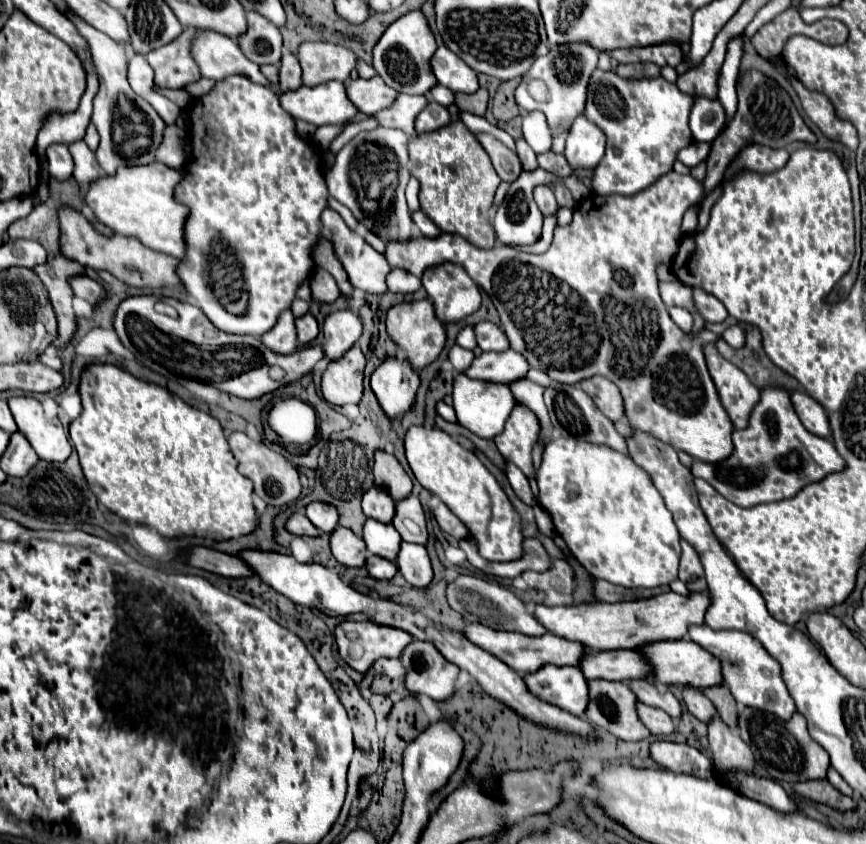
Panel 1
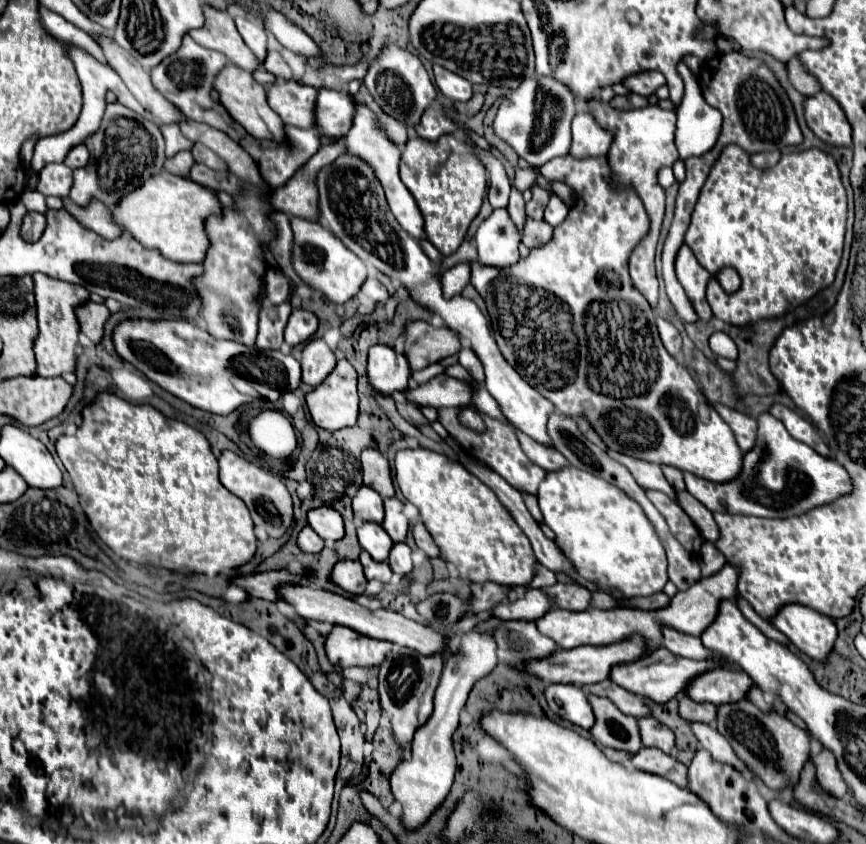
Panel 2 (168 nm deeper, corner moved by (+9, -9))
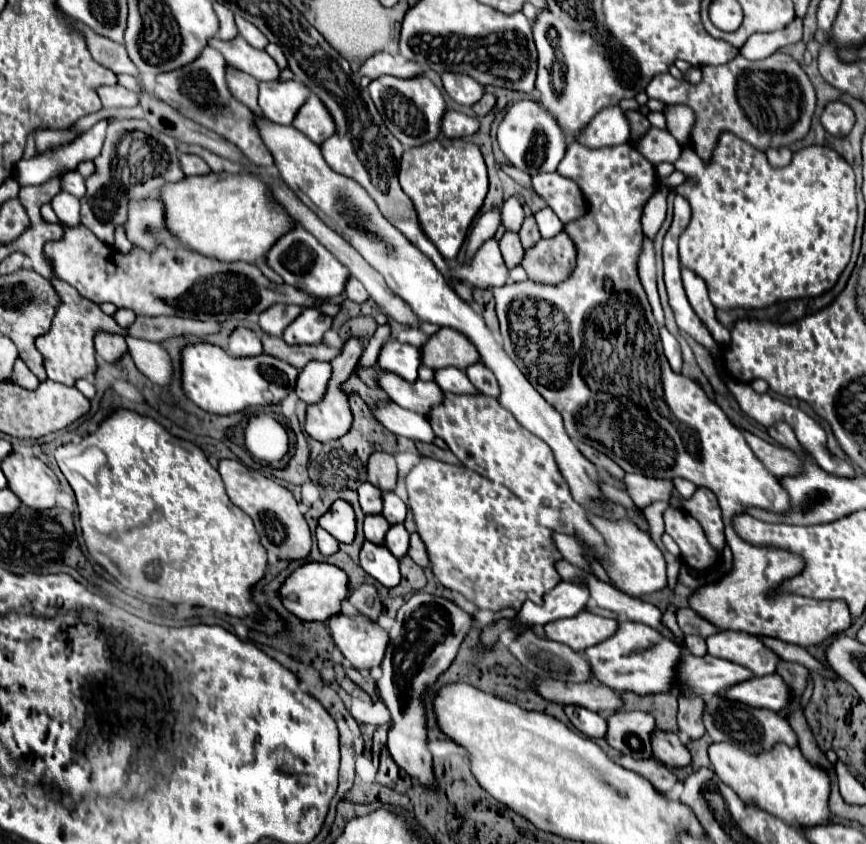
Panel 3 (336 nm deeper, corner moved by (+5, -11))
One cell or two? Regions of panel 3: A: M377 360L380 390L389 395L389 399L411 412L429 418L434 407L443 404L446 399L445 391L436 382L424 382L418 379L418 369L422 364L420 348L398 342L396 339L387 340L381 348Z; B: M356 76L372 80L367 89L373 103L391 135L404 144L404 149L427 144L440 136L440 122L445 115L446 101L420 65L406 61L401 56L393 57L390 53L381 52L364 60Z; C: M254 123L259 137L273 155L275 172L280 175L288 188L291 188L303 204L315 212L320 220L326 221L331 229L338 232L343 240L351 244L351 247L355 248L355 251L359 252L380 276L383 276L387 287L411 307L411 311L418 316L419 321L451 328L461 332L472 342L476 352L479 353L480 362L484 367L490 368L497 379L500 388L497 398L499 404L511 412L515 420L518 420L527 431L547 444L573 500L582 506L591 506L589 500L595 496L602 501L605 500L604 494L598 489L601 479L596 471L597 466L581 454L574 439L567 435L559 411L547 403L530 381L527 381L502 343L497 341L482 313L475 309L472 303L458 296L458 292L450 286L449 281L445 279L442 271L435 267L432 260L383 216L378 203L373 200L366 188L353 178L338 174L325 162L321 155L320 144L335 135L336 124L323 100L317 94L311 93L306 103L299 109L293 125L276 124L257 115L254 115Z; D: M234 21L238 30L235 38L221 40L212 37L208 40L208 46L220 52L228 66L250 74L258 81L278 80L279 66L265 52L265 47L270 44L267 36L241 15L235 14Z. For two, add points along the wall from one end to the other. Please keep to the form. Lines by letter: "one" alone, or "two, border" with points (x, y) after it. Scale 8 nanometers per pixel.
A: two, border (379, 370), (390, 371), (408, 381), (418, 379)
B: two, border (422, 73), (406, 77), (383, 74), (378, 75), (372, 80)
C: two, border (292, 125), (306, 136), (319, 145)
D: two, border (238, 32), (252, 47), (264, 50)

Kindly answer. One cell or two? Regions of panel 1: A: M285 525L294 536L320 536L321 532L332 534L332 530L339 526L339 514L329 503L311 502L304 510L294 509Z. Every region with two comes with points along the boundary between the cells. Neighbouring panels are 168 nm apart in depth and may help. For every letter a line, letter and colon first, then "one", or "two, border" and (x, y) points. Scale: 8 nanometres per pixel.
A: two, border (304, 510), (304, 514), (320, 532)

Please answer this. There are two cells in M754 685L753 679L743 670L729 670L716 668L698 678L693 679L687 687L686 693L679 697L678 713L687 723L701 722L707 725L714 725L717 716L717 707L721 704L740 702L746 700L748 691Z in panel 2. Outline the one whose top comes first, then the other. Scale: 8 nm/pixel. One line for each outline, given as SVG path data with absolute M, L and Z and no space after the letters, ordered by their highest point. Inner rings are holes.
M719 667L693 679L685 694L695 702L707 702L718 707L746 700L753 685L753 679L743 670Z
M684 694L679 697L678 713L687 723L701 722L713 726L717 716L717 707L707 702L695 702Z

